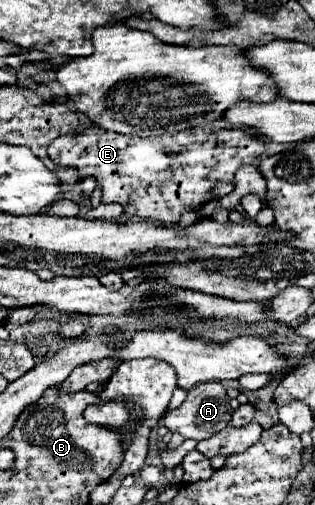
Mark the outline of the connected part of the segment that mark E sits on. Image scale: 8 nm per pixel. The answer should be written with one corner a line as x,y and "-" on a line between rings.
99,126
87,128
85,132
61,136
47,148
51,160
63,168
77,168
79,180
93,176
97,186
101,188
101,202
111,204
117,202
123,206
123,220
131,220
139,216
143,220
151,220
157,224
179,224
181,214
187,210
197,210
211,200
219,200
221,196
213,194
211,190
217,182
233,182
235,172
243,164
255,164
257,156
265,152
265,142
255,136
255,132
247,130
219,130
219,132
203,132
203,130
181,130
173,134
153,136
153,138
137,138
137,136
123,136

